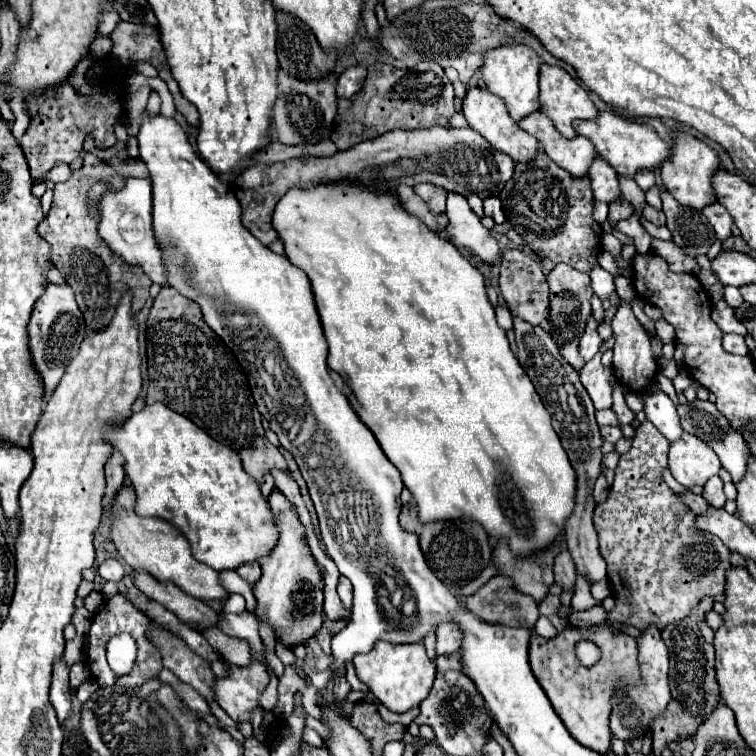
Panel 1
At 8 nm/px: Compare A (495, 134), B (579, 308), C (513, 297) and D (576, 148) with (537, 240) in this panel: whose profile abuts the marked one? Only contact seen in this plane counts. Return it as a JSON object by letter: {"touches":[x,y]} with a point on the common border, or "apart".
{"A":{"touches":[529,160]},"B":{"touches":[571,267]},"C":{"touches":[534,257]},"D":{"touches":[562,167]}}

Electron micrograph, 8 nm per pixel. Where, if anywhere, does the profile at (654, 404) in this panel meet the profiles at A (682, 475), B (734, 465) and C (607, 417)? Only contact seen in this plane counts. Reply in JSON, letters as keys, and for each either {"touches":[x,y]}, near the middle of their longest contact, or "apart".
{"A":{"touches":[679,438]},"B":{"touches":[679,419]},"C":"apart"}

